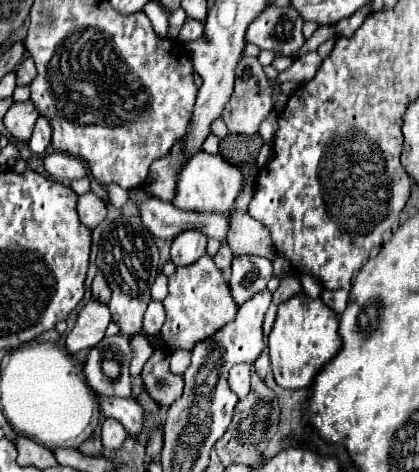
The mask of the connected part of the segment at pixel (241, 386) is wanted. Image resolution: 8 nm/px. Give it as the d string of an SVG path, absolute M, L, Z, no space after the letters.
M238 364L228 376L230 386L238 394L238 398L244 398L250 392L250 368L250 364Z

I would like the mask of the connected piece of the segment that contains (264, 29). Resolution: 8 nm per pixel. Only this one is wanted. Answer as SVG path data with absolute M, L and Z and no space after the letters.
M268 6L246 32L246 42L256 44L260 50L272 50L282 56L294 56L306 38L302 36L304 18L296 8Z

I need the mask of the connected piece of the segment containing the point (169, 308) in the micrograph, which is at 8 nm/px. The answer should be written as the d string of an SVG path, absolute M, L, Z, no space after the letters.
M202 256L196 264L178 268L176 274L170 278L164 310L166 310L166 322L160 330L164 344L170 350L176 350L176 348L192 350L192 346L198 340L212 336L216 330L228 324L236 316L238 306L230 294L230 288L222 272L214 266L214 260L210 256Z

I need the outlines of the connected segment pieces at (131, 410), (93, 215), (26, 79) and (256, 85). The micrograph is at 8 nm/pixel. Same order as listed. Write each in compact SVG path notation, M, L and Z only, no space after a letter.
M108 398L100 402L102 414L118 420L130 438L136 438L144 432L144 408L136 400L120 400Z
M86 194L78 200L78 214L80 214L80 222L94 230L100 222L106 220L106 204L96 196L96 194Z
M28 56L24 58L18 66L16 66L16 76L18 76L18 86L28 86L34 76L36 76L36 66L34 66L34 60Z
M244 56L240 62L238 62L238 68L236 68L236 86L234 86L234 94L230 98L230 102L226 104L224 112L222 112L222 120L224 124L228 126L228 132L232 134L246 134L246 136L252 136L258 132L260 124L264 122L264 118L270 114L272 110L272 92L274 92L274 86L272 82L266 78L264 74L264 68L260 66L258 58L250 58L250 56Z

